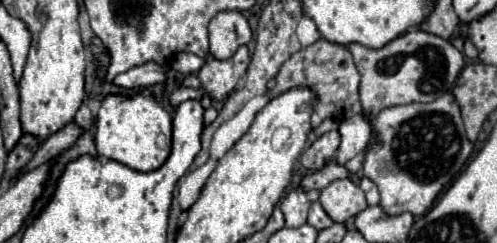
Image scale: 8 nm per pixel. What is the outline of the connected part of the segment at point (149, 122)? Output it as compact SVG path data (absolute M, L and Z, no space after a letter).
M138 92L132 98L108 96L96 118L96 150L98 156L116 160L138 172L158 170L172 150L172 118L154 102L150 92Z

